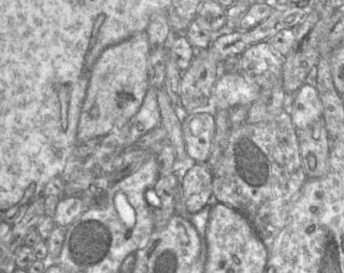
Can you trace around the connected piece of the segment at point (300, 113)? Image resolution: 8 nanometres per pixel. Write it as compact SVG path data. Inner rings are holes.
M304 83L294 95L289 114L296 129L323 120L323 107L317 88Z

